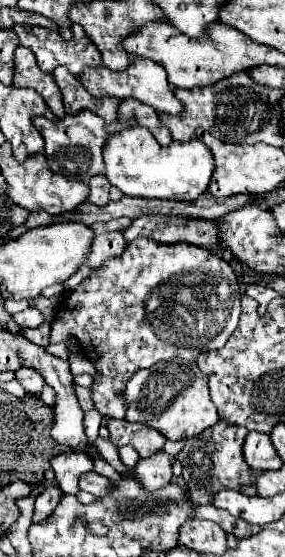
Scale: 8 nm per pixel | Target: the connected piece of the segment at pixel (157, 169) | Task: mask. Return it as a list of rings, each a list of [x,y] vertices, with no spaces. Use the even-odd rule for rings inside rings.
[[[140,125],[128,127],[108,139],[104,145],[104,163],[108,181],[130,197],[196,201],[208,191],[210,177],[214,175],[214,157],[200,139],[188,143],[172,141],[168,147],[162,147]]]

